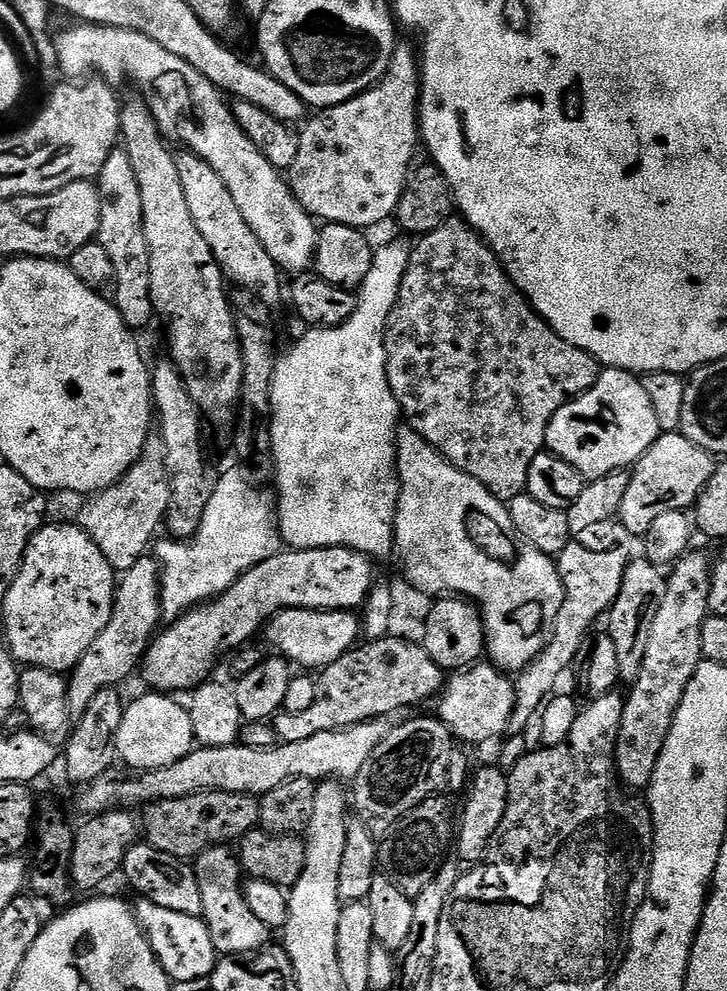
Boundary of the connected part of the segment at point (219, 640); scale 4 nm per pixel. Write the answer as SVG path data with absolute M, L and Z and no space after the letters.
M298 548L281 550L277 556L271 556L266 562L255 564L238 582L214 601L192 608L179 619L171 621L148 645L142 661L144 680L149 689L160 694L191 693L209 679L216 668L216 659L220 652L231 653L249 643L256 631L263 629L272 617L287 608L309 608L323 612L351 612L360 610L374 592L376 568L372 557L363 556L353 548Z

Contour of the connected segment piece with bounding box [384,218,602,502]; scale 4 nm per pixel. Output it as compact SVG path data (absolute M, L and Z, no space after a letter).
M453 218L447 220L442 226L438 226L438 230L434 230L430 234L419 237L418 243L412 248L412 257L408 259L408 265L406 266L406 274L402 278L402 286L400 287L400 293L398 294L398 302L396 308L390 314L388 319L388 329L384 335L384 345L386 346L386 374L388 375L388 381L390 382L390 390L394 390L394 398L400 404L400 410L403 419L406 421L407 427L413 428L416 433L422 438L426 438L426 442L430 442L430 446L434 446L436 451L441 456L447 458L451 464L453 464L458 470L462 470L466 474L470 474L470 478L478 478L478 482L482 482L482 486L486 486L486 490L490 490L490 494L494 494L500 500L505 502L525 495L528 491L528 475L530 474L530 462L534 462L534 458L539 452L545 451L546 448L546 430L550 426L550 422L554 418L554 414L558 414L558 410L562 410L562 406L566 406L571 400L576 399L583 392L589 392L594 386L594 382L600 377L602 371L602 365L600 361L595 360L590 354L586 354L586 350L578 350L578 346L574 346L570 342L566 342L557 332L547 324L544 319L532 309L532 304L524 295L518 290L518 286L514 286L514 282L506 274L506 270L500 265L500 260L496 255L492 253L492 249L485 244L484 239L469 224L465 224L463 219Z

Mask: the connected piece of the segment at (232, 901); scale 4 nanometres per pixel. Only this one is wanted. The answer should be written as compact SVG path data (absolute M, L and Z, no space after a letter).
M231 847L207 848L196 857L194 867L198 878L198 890L202 898L203 919L208 923L210 938L214 938L217 953L226 956L240 956L244 952L257 952L269 943L270 930L250 910L244 897L245 881L240 880L242 869L239 859Z

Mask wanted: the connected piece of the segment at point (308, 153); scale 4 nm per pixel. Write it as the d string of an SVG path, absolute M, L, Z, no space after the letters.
M397 43L392 55L392 64L388 68L388 75L380 83L373 84L371 88L367 88L366 91L361 92L360 95L354 97L352 100L336 104L333 108L317 111L315 113L316 117L312 121L309 119L299 129L300 145L298 146L298 158L294 158L289 171L292 173L287 173L286 179L292 185L292 193L296 195L296 201L317 221L329 224L345 224L351 228L369 230L368 228L374 227L375 224L380 224L383 220L391 221L395 217L396 207L404 196L404 190L408 186L410 173L414 168L412 159L416 156L416 144L418 148L418 137L420 136L420 61L421 57L418 55L417 45L415 48L412 44Z

